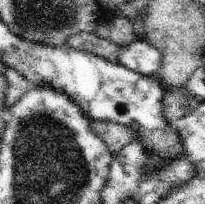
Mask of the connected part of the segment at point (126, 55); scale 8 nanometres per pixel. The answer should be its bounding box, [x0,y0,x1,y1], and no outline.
[119,39,163,76]

